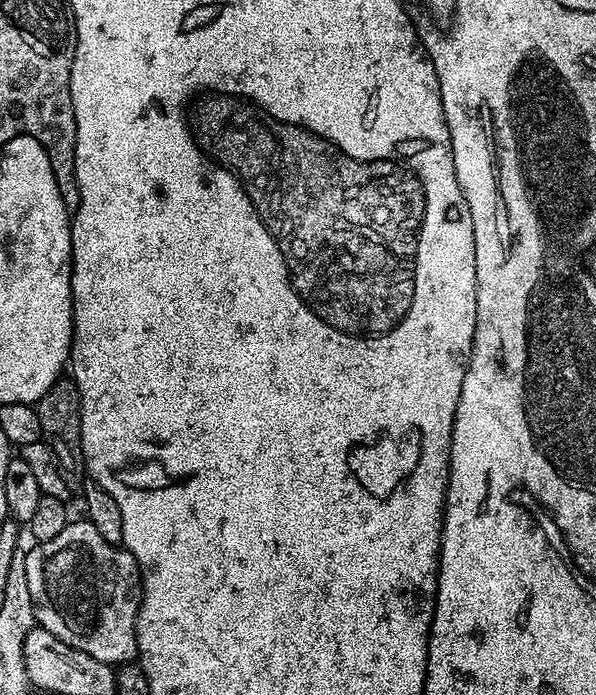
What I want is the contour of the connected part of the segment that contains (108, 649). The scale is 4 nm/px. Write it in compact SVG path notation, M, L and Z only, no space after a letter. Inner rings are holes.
M87 518L73 519L66 526L66 530L62 530L62 534L57 534L55 538L50 538L50 542L33 543L32 549L26 552L26 582L30 586L30 598L36 611L36 623L39 627L50 630L50 634L54 634L54 638L62 638L62 642L66 642L66 646L74 646L74 650L82 650L82 654L86 654L90 658L98 658L98 662L106 662L113 666L131 664L137 659L136 619L144 594L144 585L140 579L140 567L135 558L128 553L127 548L106 542L106 538L102 538L102 534L98 534L96 527Z

